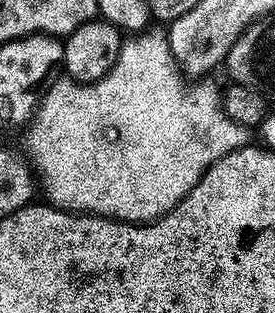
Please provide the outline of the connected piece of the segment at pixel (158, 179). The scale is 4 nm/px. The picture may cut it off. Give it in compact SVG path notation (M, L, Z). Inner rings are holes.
M145 29L123 43L120 48L118 60L96 82L77 82L67 76L57 77L43 91L42 97L36 107L36 113L27 123L28 131L24 134L24 150L27 161L36 169L36 178L40 181L40 190L45 194L47 205L56 207L57 210L91 214L98 218L114 218L118 222L135 222L147 224L155 219L164 217L168 211L173 210L180 201L198 184L198 180L222 156L234 152L249 141L249 131L239 126L227 111L224 110L222 90L208 80L189 80L182 73L179 63L172 55L172 48L168 43L167 33L163 29ZM188 146L200 146L200 155L192 154Z

